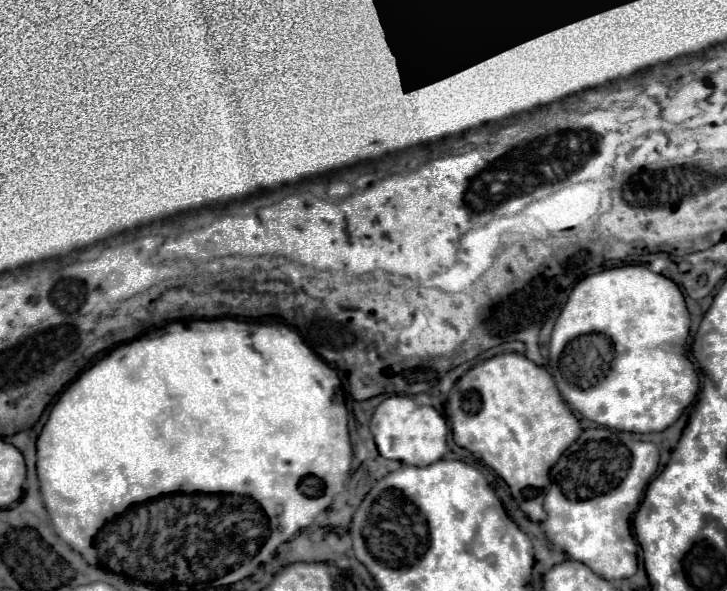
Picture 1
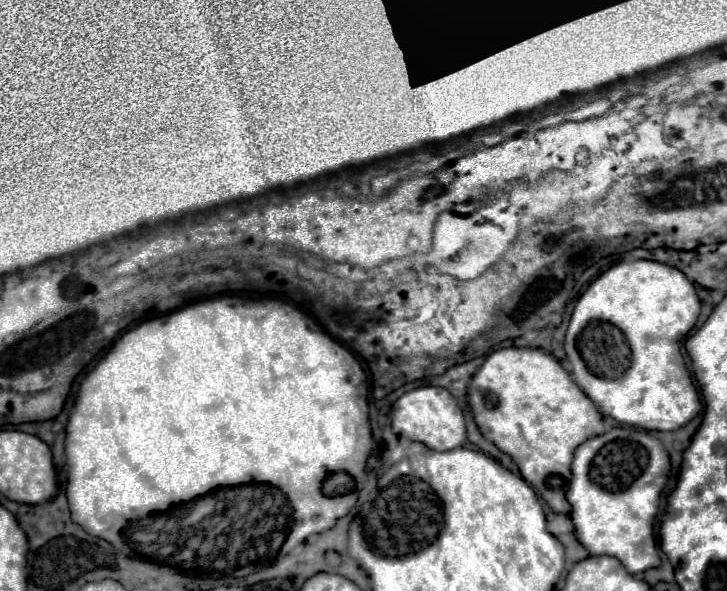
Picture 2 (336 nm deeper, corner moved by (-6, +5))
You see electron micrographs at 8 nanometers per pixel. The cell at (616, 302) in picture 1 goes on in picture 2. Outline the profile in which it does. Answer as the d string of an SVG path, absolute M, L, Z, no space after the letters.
M634 260L612 266L588 286L570 318L564 350L572 364L572 380L588 394L604 416L612 416L618 422L644 430L668 432L682 428L702 410L698 392L694 390L680 352L698 314L700 300L696 290L678 268L654 260Z

